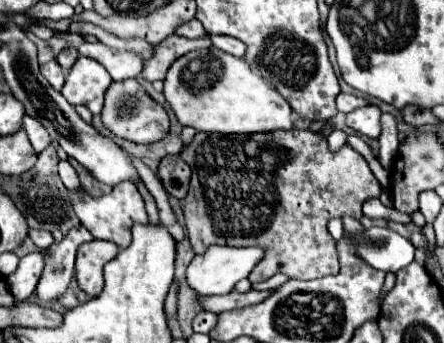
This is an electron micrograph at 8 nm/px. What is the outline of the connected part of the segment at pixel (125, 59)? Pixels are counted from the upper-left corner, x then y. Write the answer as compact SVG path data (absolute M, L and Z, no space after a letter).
M99 42L81 44L81 54L97 60L99 64L103 64L113 80L137 78L143 70L143 60L137 54L113 50L109 46L101 46Z

